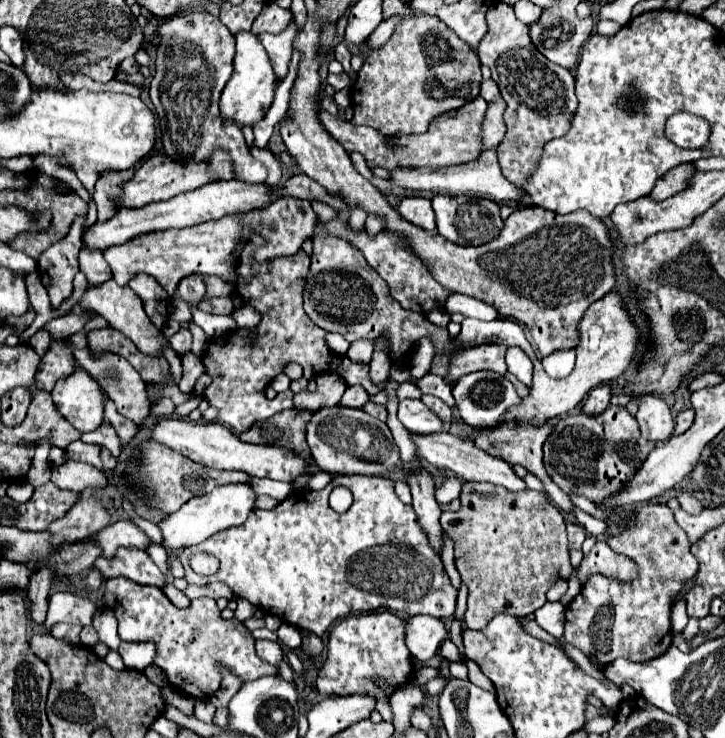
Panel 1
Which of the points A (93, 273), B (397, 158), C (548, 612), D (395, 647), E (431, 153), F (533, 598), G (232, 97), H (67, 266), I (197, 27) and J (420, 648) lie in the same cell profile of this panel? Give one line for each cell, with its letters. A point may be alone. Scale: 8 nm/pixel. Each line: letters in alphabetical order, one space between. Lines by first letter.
A
B E
C
D
F
G
H
I
J

